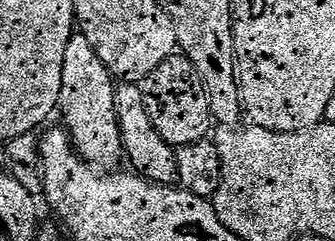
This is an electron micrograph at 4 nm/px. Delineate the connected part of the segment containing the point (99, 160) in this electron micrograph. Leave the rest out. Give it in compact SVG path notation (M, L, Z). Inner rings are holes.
M82 34L71 36L69 46L65 46L65 70L61 78L59 103L61 116L63 112L62 123L69 131L71 141L78 148L79 155L100 170L118 169L125 156L115 105L116 87L115 77L111 75L105 62L97 58L97 50L93 50L89 38L85 38Z

